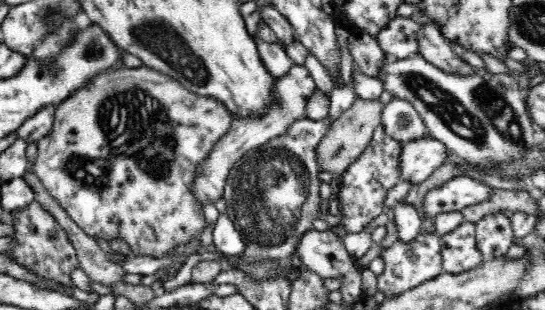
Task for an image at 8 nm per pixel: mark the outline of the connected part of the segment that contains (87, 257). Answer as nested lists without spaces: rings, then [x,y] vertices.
[[[31,168],[24,173],[24,180],[30,184],[32,189],[34,189],[34,200],[39,202],[42,207],[44,207],[50,214],[54,215],[56,221],[60,227],[66,232],[67,238],[70,240],[70,243],[74,246],[76,250],[76,255],[78,255],[78,265],[90,281],[96,281],[97,283],[104,284],[104,286],[110,286],[116,283],[124,283],[123,277],[127,274],[125,270],[120,266],[120,264],[113,263],[110,259],[107,258],[106,252],[100,248],[97,244],[97,240],[88,236],[80,226],[74,222],[68,216],[68,213],[60,206],[60,203],[42,186],[41,180],[36,176]]]

